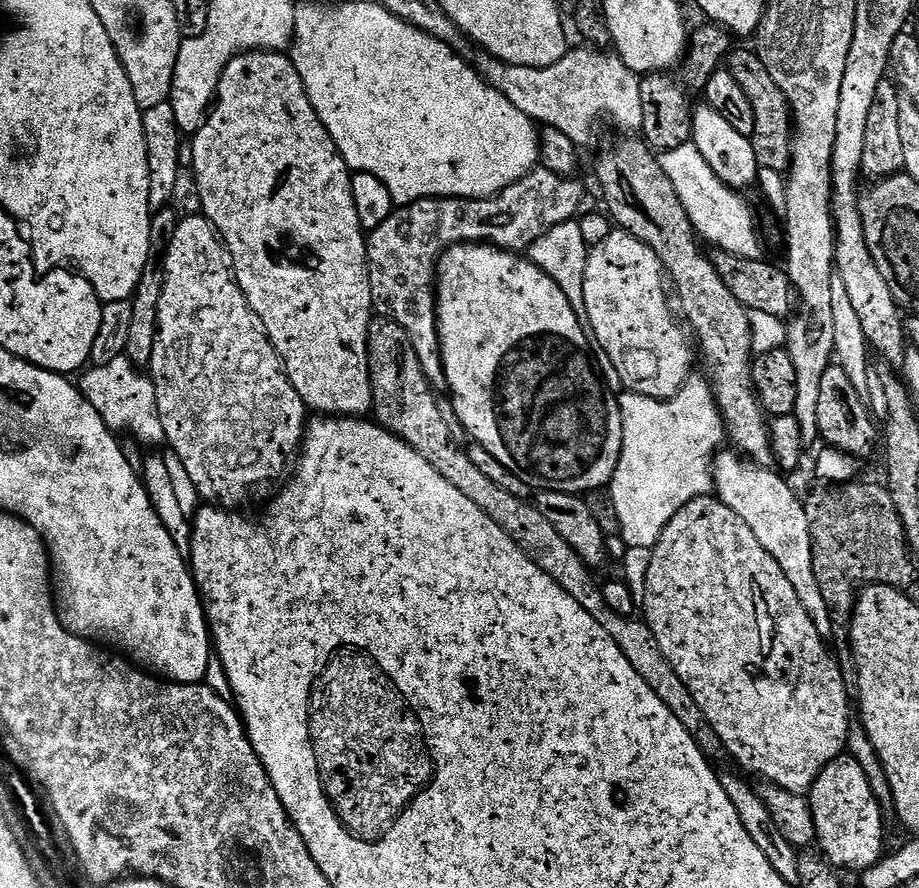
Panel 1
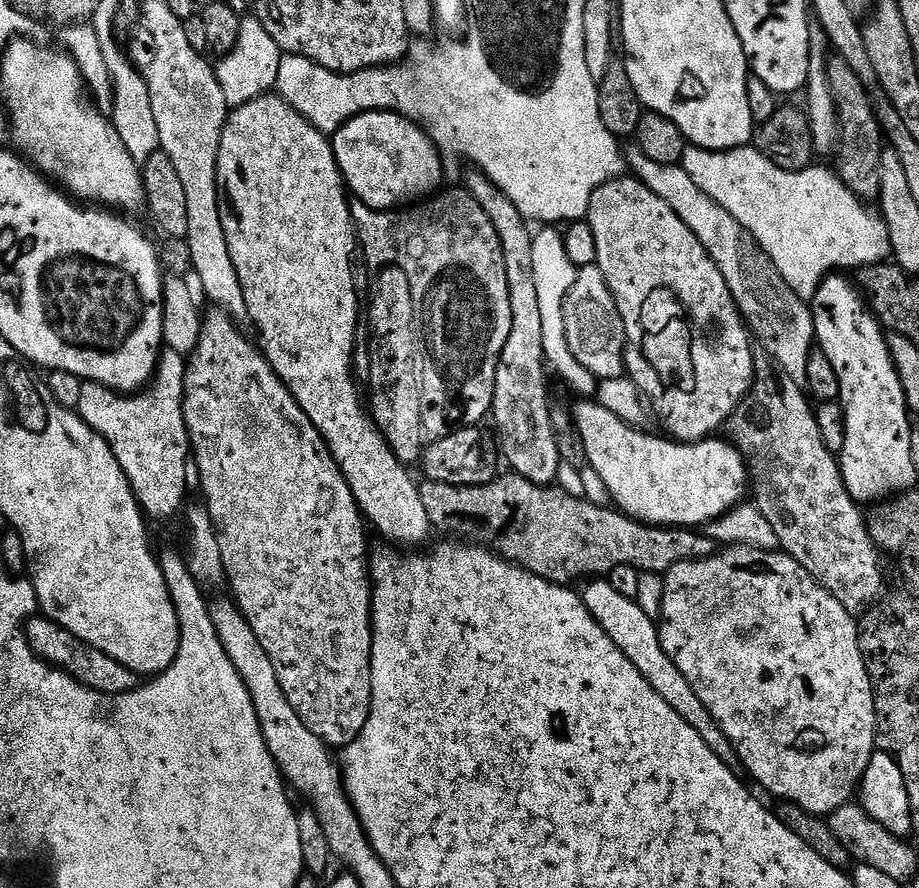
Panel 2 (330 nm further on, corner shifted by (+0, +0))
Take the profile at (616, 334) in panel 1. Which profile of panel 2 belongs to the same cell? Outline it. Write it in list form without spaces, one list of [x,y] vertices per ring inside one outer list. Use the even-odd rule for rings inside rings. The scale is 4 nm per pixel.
[[[595,264],[581,267],[576,273],[576,281],[566,294],[564,303],[564,322],[566,324],[566,342],[570,344],[570,354],[594,374],[597,381],[619,381],[625,375],[624,345],[626,330],[622,322],[622,314],[618,314],[618,306],[614,302],[614,294],[610,286],[606,286],[606,278]]]

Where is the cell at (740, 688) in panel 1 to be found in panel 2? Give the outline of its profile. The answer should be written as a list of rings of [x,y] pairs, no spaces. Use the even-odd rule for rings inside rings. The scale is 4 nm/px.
[[[745,544],[725,547],[717,551],[715,556],[705,560],[687,560],[678,562],[669,572],[663,573],[664,601],[660,611],[659,630],[662,650],[682,670],[682,678],[690,682],[694,694],[702,698],[702,706],[710,710],[716,725],[722,730],[732,748],[736,751],[737,761],[780,802],[797,804],[802,810],[813,812],[815,816],[827,818],[831,812],[849,803],[857,795],[860,779],[864,777],[866,766],[870,766],[870,758],[876,747],[876,711],[874,710],[874,694],[870,674],[866,670],[866,662],[860,649],[860,629],[853,613],[845,610],[842,602],[834,598],[819,584],[805,568],[783,550],[767,552],[751,548]]]

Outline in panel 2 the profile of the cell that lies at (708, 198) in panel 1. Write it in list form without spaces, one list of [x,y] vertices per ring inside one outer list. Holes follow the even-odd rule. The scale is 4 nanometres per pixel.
[[[688,146],[684,149],[682,166],[686,174],[694,178],[704,196],[714,198],[722,210],[729,212],[755,238],[758,246],[762,246],[762,250],[774,262],[778,274],[782,274],[786,286],[790,286],[790,290],[794,290],[794,294],[806,302],[811,301],[826,276],[833,275],[837,270],[848,270],[844,268],[855,270],[868,264],[878,264],[892,255],[890,234],[883,216],[876,210],[868,212],[869,205],[855,196],[831,167],[809,166],[800,172],[787,172],[754,146],[731,148],[729,152],[711,152]]]

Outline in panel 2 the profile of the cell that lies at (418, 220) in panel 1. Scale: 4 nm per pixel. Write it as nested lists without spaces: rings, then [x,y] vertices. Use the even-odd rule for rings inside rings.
[[[467,190],[460,192],[444,192],[433,195],[415,206],[405,207],[403,210],[390,212],[378,212],[374,208],[367,208],[359,202],[352,204],[352,222],[356,225],[356,234],[359,247],[364,248],[364,256],[368,264],[375,270],[383,270],[390,267],[404,269],[406,278],[410,278],[410,290],[416,303],[416,335],[418,337],[418,367],[420,370],[420,393],[422,394],[422,426],[425,437],[432,440],[441,440],[452,431],[465,426],[476,426],[480,419],[487,417],[492,411],[492,399],[494,398],[494,378],[498,370],[498,358],[502,354],[502,346],[506,346],[506,338],[510,338],[510,294],[506,286],[506,274],[504,273],[504,259],[502,258],[502,246],[498,238],[498,230],[494,230],[494,222],[486,218],[486,210],[478,206],[478,202]]]

